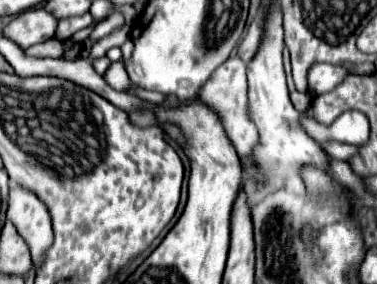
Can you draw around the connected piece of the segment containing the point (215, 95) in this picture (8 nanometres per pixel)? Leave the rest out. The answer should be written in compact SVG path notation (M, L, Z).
M232 55L230 59L226 59L226 63L222 63L222 67L218 67L218 71L214 71L214 75L208 79L206 87L202 87L202 95L198 95L196 101L206 103L212 111L216 111L216 115L220 115L222 127L226 127L226 137L230 139L230 143L234 143L234 149L238 151L243 177L245 178L247 167L244 164L244 159L250 159L254 147L258 145L258 129L254 127L254 123L250 123L250 117L248 117L246 63L238 55Z

